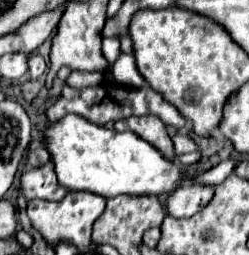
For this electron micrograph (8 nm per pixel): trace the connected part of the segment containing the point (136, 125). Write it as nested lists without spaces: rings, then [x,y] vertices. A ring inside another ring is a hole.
[[[129,117],[129,119],[116,122],[116,129],[119,132],[129,129],[141,135],[147,143],[153,143],[155,149],[163,153],[163,157],[167,157],[169,161],[175,161],[177,155],[173,149],[173,141],[167,133],[167,127],[157,117]]]

